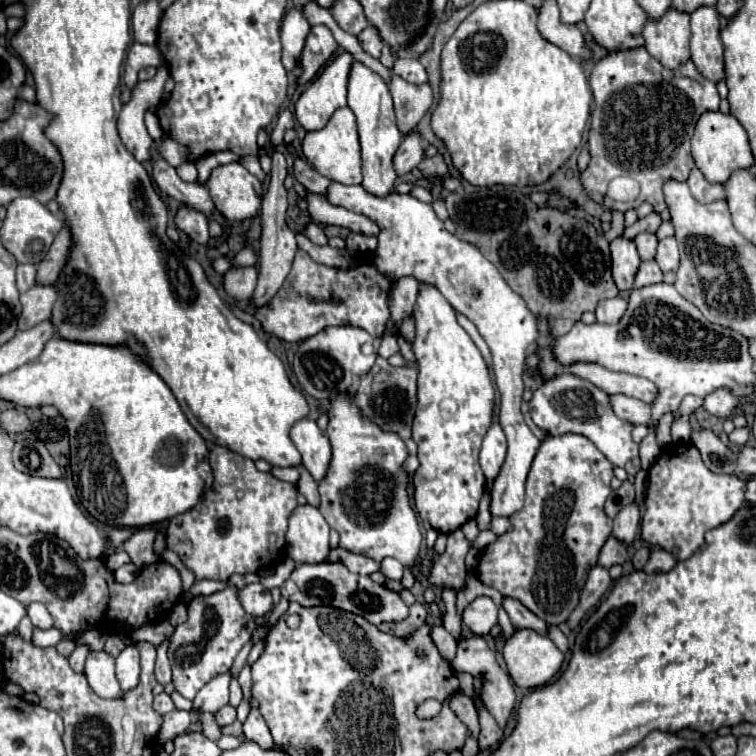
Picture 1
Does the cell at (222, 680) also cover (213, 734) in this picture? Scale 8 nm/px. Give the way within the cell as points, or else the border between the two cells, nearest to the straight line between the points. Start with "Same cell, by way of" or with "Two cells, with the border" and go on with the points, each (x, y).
Two cells, with the border (193, 709), (200, 712), (211, 712), (214, 715)

